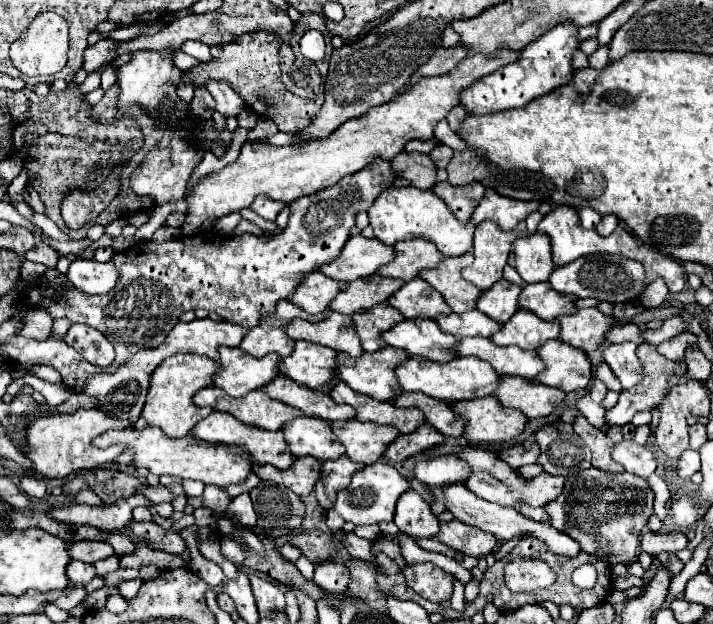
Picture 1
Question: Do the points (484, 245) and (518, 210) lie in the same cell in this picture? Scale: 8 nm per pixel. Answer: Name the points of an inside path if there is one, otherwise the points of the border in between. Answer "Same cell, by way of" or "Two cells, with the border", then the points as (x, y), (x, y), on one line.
Two cells, with the border (473, 228), (477, 227), (477, 224), (491, 221), (497, 224), (500, 229), (509, 231), (516, 228), (522, 221), (525, 221)

